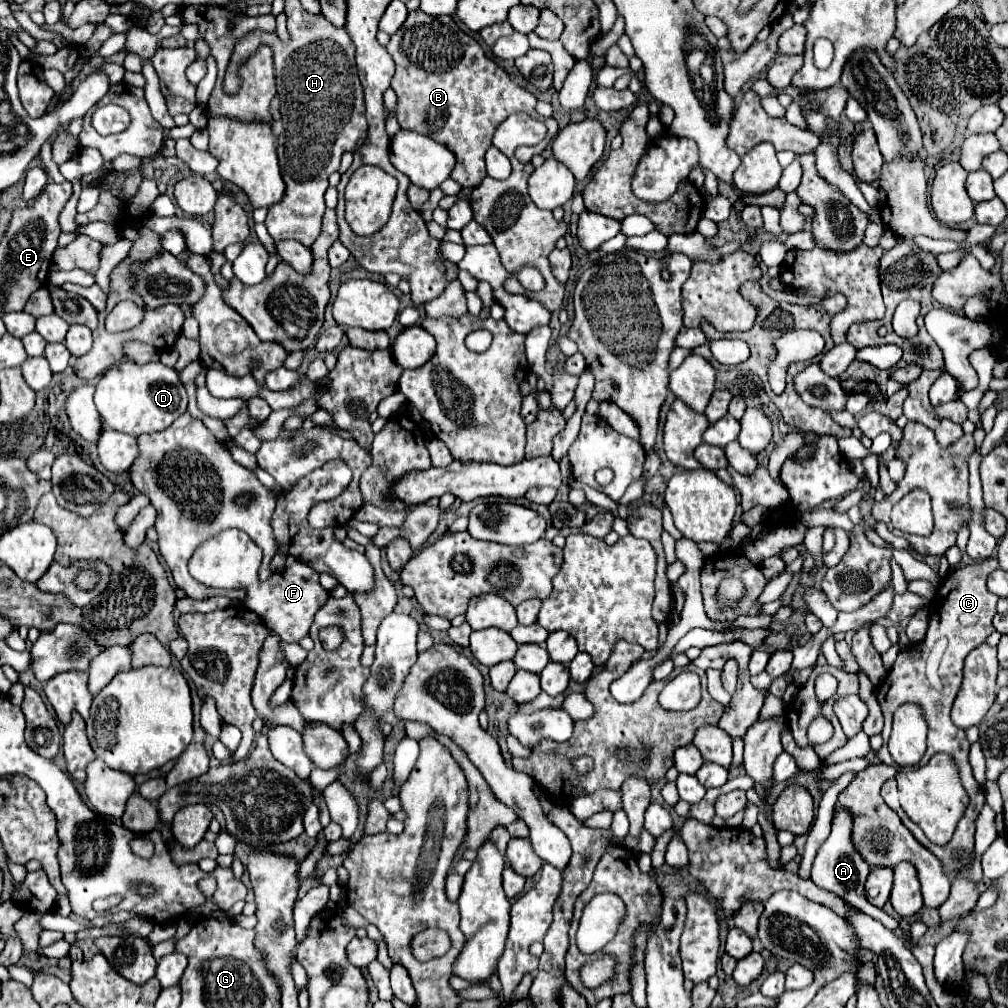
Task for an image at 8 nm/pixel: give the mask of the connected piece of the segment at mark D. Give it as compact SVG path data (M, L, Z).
M123 360L119 366L109 368L97 380L95 406L105 426L113 430L131 436L155 434L171 426L187 410L187 392L173 368L167 368L161 362L149 362L139 366L131 360Z

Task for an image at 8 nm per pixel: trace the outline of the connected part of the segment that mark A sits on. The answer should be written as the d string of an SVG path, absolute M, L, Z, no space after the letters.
M839 812L835 818L833 818L833 824L831 824L831 834L829 838L821 844L817 856L815 856L815 862L811 866L811 880L823 888L823 890L829 890L833 894L837 894L839 898L843 898L847 904L855 906L857 910L861 910L863 914L869 914L871 918L879 920L883 926L887 926L889 930L893 928L899 928L899 922L891 916L887 916L881 908L873 906L867 902L865 898L865 892L863 892L863 886L865 886L865 880L871 872L871 868L867 866L867 862L855 852L853 844L851 844L851 826L853 826L853 818L849 812Z

